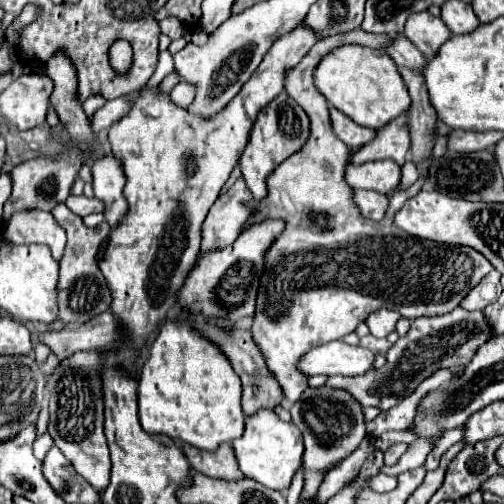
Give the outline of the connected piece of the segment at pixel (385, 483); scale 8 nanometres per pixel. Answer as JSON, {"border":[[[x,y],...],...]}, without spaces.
{"border":[[[378,473],[370,483],[372,483],[372,489],[380,493],[388,493],[396,489],[396,477],[388,477],[386,473]]]}

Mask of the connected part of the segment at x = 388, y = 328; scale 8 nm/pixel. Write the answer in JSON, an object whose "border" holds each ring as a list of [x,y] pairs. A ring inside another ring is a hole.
{"border":[[[380,309],[380,311],[372,313],[366,319],[366,325],[370,327],[370,333],[374,337],[388,337],[388,333],[394,331],[394,325],[396,325],[398,319],[400,319],[400,313],[388,311],[388,309]]]}

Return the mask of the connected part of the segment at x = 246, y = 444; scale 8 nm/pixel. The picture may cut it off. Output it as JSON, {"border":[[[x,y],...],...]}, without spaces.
{"border":[[[258,411],[256,415],[246,419],[246,431],[240,439],[234,441],[236,459],[240,463],[240,471],[246,477],[262,483],[274,491],[288,491],[292,477],[302,465],[302,435],[294,423],[284,423],[274,411]]]}

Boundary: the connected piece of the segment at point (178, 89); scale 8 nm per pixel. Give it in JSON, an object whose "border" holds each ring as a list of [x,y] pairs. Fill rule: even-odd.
{"border":[[[180,81],[172,91],[170,91],[170,97],[176,105],[180,107],[188,107],[192,103],[192,99],[196,97],[196,87],[192,87],[192,83],[184,83]]]}

